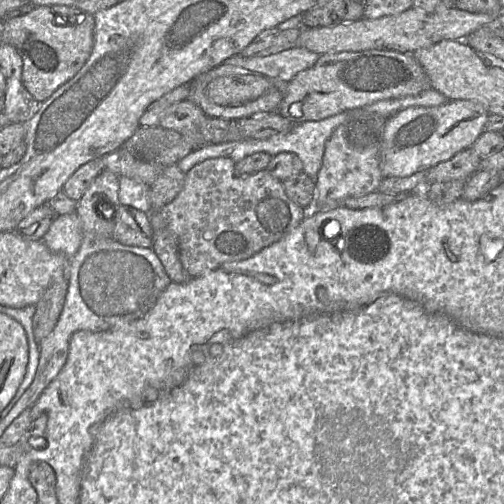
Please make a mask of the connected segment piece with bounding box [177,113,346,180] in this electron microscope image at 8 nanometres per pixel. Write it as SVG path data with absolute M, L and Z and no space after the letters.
M340 113L323 120L296 122L289 130L275 134L269 138L243 139L238 141L206 144L192 150L177 162L177 164L186 174L193 166L209 158L237 158L240 155L251 155L256 152L266 152L273 157L281 152L292 152L301 159L303 163L303 171L315 180L322 165L326 141L334 130L345 120L345 117L346 113Z

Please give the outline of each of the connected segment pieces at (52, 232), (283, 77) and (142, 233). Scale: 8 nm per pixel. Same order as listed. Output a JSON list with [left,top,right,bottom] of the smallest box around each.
[[41,212,82,258],[224,47,318,83],[113,206,153,248]]

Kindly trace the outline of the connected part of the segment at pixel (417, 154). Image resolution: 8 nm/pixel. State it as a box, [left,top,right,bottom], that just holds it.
[380,99,489,178]

